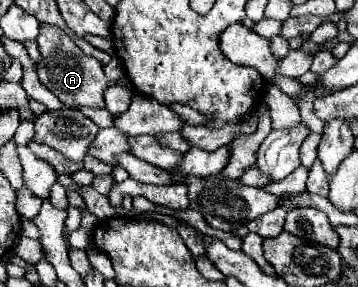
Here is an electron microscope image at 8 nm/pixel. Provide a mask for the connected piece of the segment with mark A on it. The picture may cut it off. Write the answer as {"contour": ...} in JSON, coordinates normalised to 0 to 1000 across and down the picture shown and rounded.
{"contour":[[[142,84],[109,91],[103,160],[115,181],[115,202],[103,216],[103,258],[120,300],[131,300],[187,376],[209,376],[209,369],[288,376],[293,369],[288,307],[304,300],[304,279],[293,272],[288,230],[277,209],[232,188],[170,98]]]}

